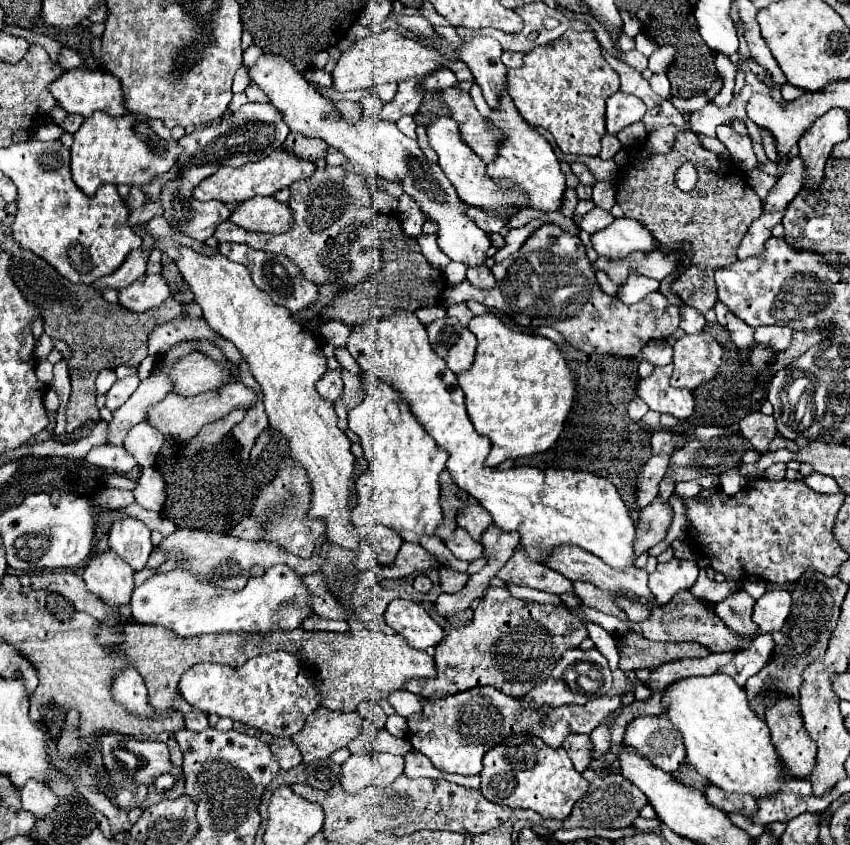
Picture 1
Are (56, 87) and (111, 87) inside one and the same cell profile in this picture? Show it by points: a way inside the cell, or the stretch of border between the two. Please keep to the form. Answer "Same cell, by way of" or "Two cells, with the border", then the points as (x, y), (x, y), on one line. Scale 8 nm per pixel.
Same cell, by way of (76, 83), (90, 95)

